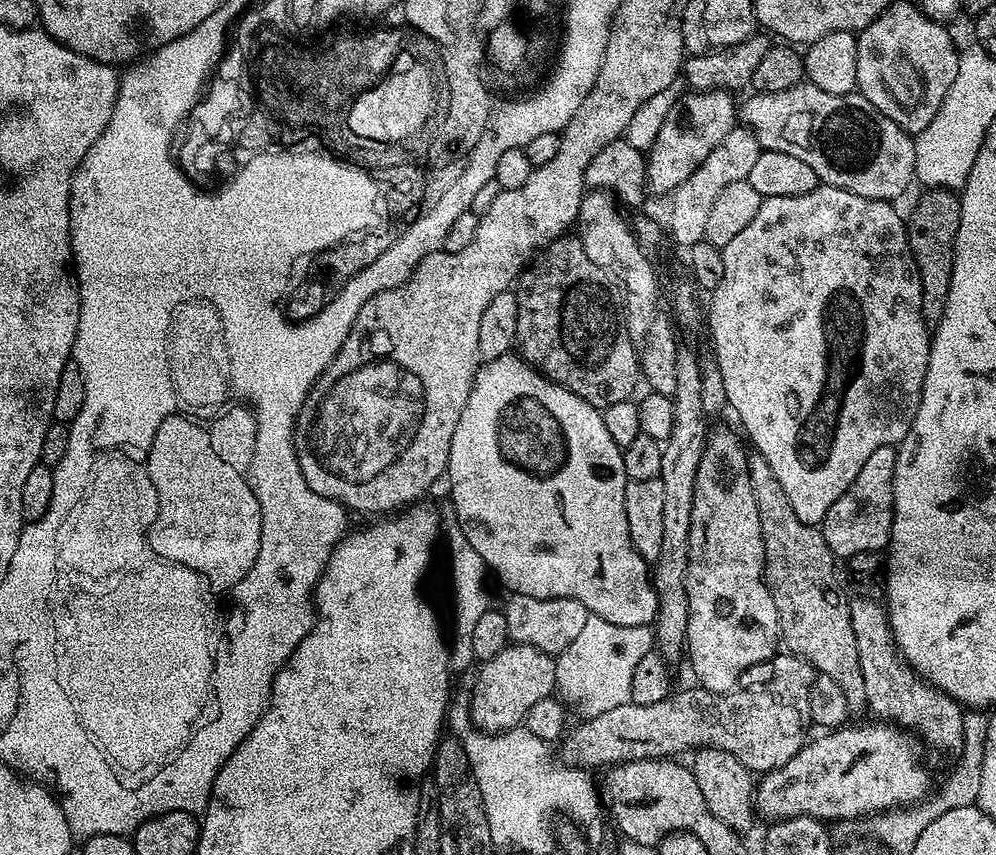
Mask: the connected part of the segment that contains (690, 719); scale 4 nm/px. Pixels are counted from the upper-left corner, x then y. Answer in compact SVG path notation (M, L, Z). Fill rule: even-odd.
M791 654L773 656L770 661L771 668L772 677L765 682L764 688L752 688L749 692L733 690L723 693L692 686L689 692L680 692L677 696L675 693L671 698L654 702L650 706L629 702L622 706L614 706L614 710L606 710L606 714L581 719L581 724L573 732L571 729L559 741L560 760L573 768L604 770L631 760L676 758L679 757L679 752L691 753L701 748L717 748L734 754L734 758L738 758L738 762L742 762L742 766L747 768L749 773L772 772L790 758L794 758L794 754L798 754L798 750L806 743L808 728L810 729L810 686L818 673L810 662Z

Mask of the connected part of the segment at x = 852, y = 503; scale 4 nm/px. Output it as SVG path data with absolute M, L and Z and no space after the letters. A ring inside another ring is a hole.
M882 446L866 458L862 470L858 470L858 478L850 482L850 486L830 506L826 514L822 531L826 538L826 546L830 546L833 556L847 558L863 552L880 552L887 549L892 538L892 507L894 506L894 462L896 448Z

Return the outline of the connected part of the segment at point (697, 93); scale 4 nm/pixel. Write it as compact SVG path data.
M716 86L711 90L688 90L685 93L685 96L672 109L668 108L665 111L661 129L658 130L652 147L646 152L647 187L651 191L653 188L654 191L665 192L665 194L675 192L677 186L686 182L686 178L690 178L690 174L694 174L698 170L698 166L702 166L702 162L706 162L706 158L710 158L710 150L714 150L714 146L718 146L718 142L722 142L722 138L726 138L726 134L730 134L730 130L737 127L738 104L737 101L732 101L733 93L731 91Z

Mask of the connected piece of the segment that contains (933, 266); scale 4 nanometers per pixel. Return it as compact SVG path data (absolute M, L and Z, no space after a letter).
M930 188L921 191L920 201L912 208L912 217L906 220L908 245L918 266L918 278L922 286L922 318L929 326L935 326L946 310L946 298L950 294L950 278L954 270L954 250L960 221L960 198L951 188Z

